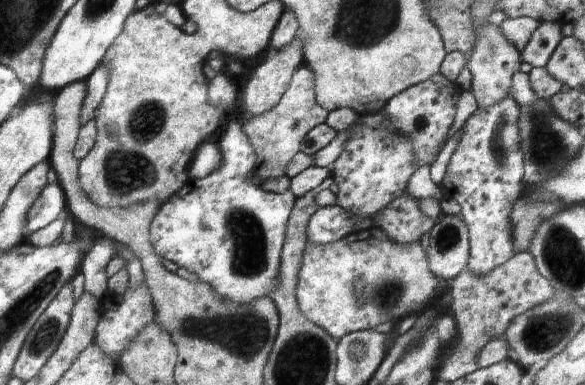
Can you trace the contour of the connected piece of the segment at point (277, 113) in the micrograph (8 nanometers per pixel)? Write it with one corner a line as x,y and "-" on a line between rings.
303,64
294,73
285,95
273,109
259,117
243,120
242,129
257,151
257,167
253,172
259,179
275,179
286,175
287,165
299,153
305,135
319,123
326,123
328,111
317,103
314,81
313,71

